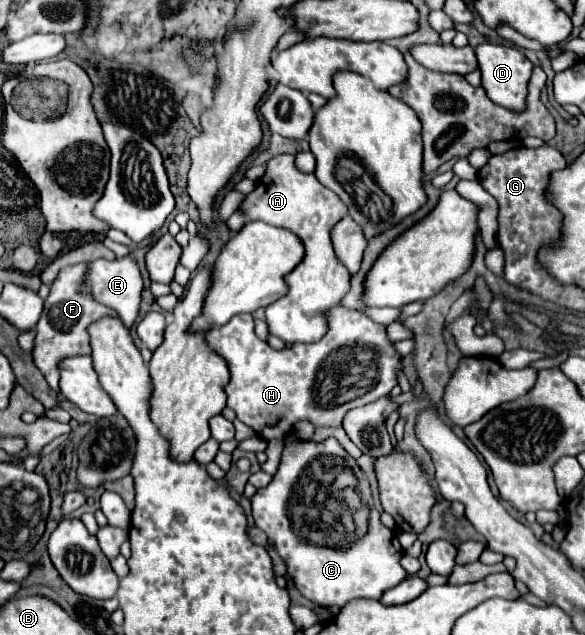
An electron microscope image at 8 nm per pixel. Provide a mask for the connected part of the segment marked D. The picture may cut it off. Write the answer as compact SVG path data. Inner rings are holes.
M482 43L474 47L474 53L478 59L478 67L482 71L482 87L486 89L488 97L506 109L522 111L526 99L526 85L532 73L532 63L524 57L524 53L516 47L496 45L496 43Z

